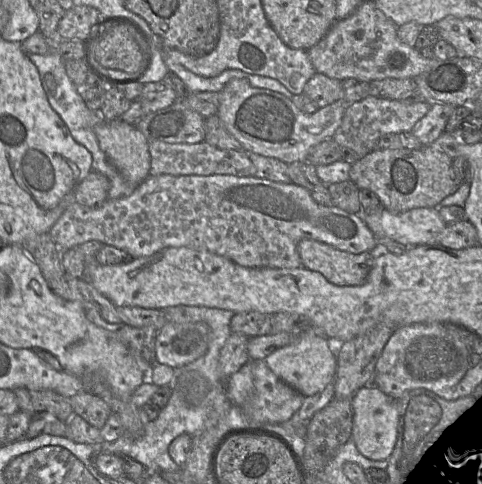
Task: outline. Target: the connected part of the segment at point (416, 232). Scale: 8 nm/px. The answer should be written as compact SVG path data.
M382 208L361 214L364 222L377 239L390 238L408 247L436 243L438 235L446 226L438 208L415 208L402 213L391 213Z

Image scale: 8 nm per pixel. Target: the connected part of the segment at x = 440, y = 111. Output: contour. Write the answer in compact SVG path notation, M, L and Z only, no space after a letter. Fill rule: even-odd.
M435 103L427 114L413 126L411 133L423 146L431 145L444 132L446 123L455 107L446 103Z

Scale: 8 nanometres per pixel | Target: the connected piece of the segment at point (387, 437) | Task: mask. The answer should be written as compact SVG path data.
M370 384L357 390L352 396L353 428L352 439L357 449L372 460L387 460L396 443L399 425L398 399Z

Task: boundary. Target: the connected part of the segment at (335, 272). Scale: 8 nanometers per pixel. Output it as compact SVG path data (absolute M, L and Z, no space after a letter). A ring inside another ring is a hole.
M312 239L300 240L297 251L304 268L321 273L338 286L364 283L374 259L371 252L353 254Z

